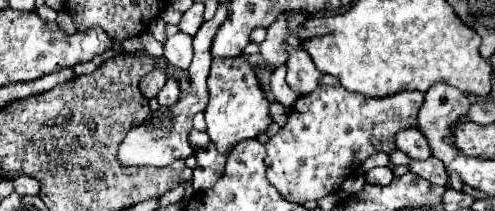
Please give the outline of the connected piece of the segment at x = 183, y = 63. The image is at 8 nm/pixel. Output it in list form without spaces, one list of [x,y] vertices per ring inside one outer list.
[[[178,32],[178,34],[170,36],[164,42],[164,58],[172,66],[186,70],[192,62],[192,38],[186,36],[184,32]]]

